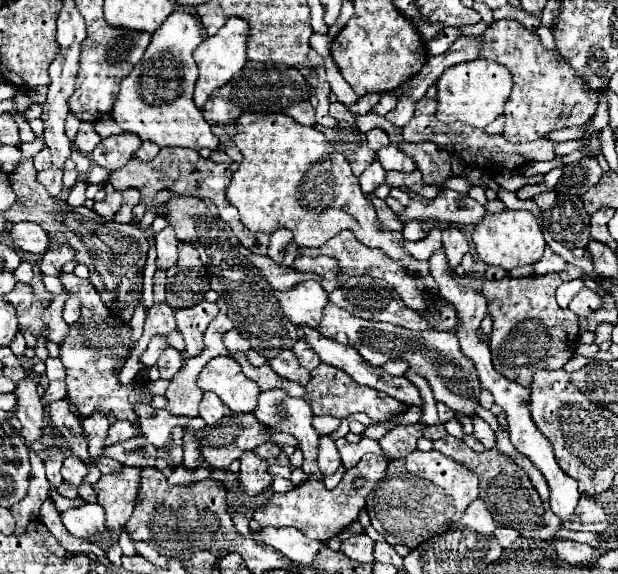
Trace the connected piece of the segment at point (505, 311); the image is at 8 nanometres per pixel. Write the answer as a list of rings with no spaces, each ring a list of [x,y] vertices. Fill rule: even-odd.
[[[577,266],[567,272],[529,276],[529,278],[503,278],[497,282],[483,282],[483,296],[487,298],[487,314],[493,318],[493,332],[489,346],[493,366],[499,374],[529,386],[537,370],[559,370],[575,354],[579,342],[579,318],[571,310],[561,310],[555,302],[555,290],[567,282],[581,278]]]

